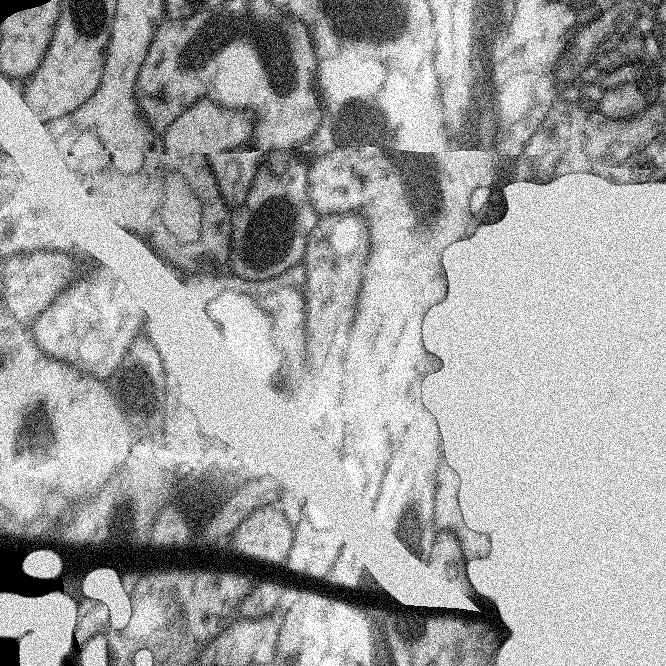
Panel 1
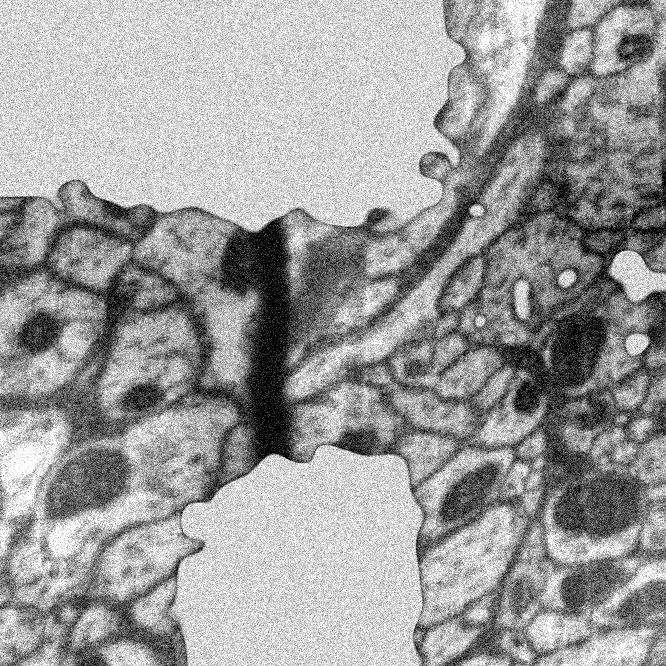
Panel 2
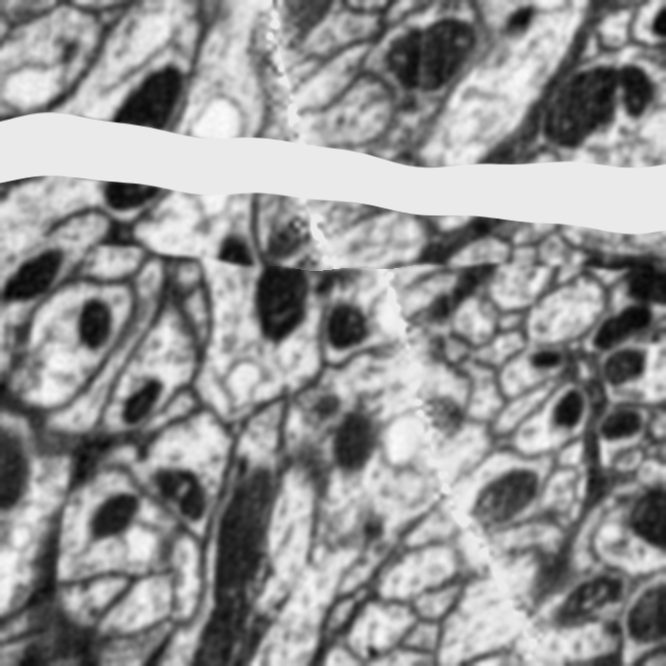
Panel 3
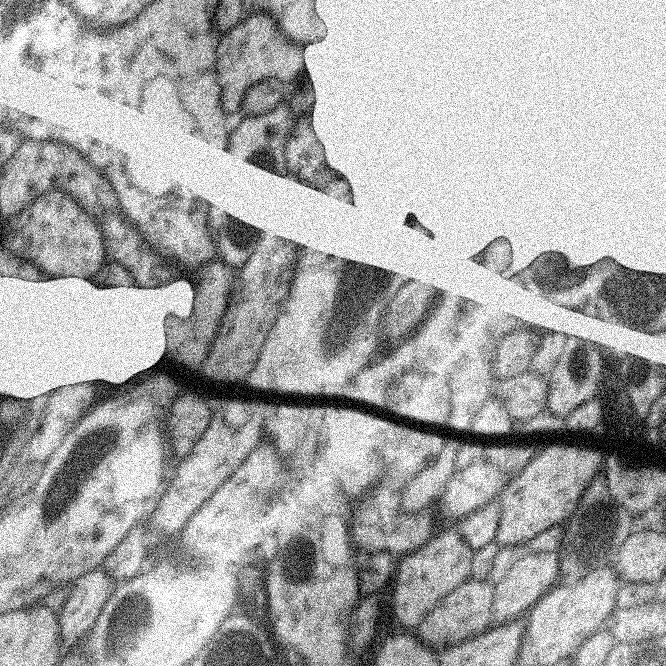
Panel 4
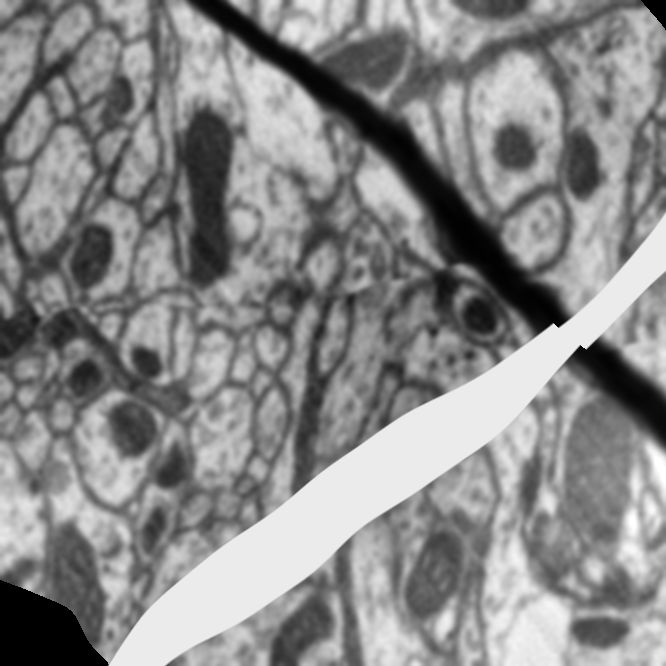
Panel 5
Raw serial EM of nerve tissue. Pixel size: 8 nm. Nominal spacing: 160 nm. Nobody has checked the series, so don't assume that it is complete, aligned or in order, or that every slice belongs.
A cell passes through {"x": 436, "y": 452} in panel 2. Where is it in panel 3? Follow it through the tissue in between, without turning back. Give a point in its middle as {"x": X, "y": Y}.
{"x": 465, "y": 446}

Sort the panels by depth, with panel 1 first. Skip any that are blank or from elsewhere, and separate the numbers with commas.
1, 4, 2, 5, 3

